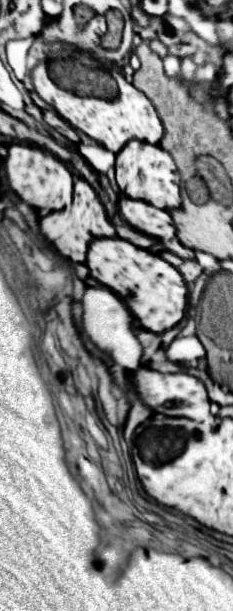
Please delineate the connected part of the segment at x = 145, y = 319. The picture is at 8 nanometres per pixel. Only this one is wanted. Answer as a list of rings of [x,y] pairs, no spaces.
[[[120,237],[94,239],[88,249],[90,275],[104,287],[116,291],[140,321],[140,325],[152,333],[164,333],[184,319],[188,305],[188,287],[182,273],[146,249],[140,249]]]

